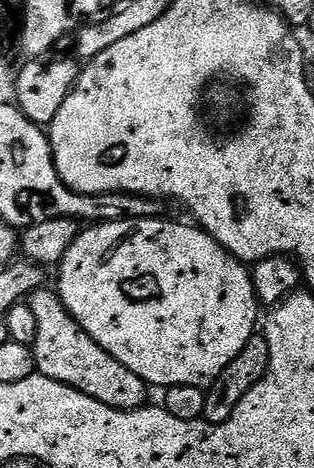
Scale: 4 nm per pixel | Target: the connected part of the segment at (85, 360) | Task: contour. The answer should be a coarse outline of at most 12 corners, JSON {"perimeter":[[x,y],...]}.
{"perimeter":[[56,291],[27,302],[46,376],[124,412],[150,385],[75,322]]}

